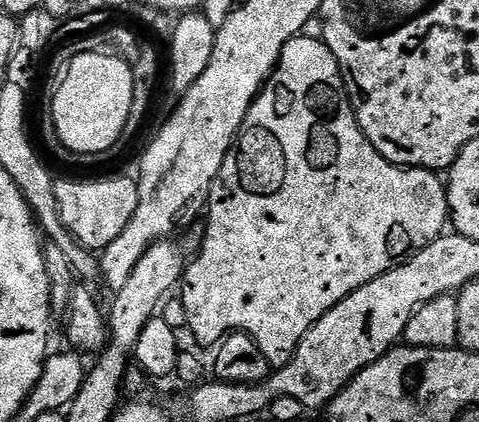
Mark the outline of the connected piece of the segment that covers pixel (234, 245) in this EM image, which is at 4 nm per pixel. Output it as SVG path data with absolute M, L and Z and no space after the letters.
M297 37L290 40L282 49L280 62L264 85L264 90L253 101L244 123L240 126L238 138L229 151L218 177L208 192L208 232L204 235L204 244L200 247L200 256L187 264L182 280L182 298L186 305L188 318L187 330L200 343L219 344L221 340L233 333L249 335L262 349L273 368L289 363L296 346L306 337L306 333L320 320L338 301L350 297L354 289L362 289L374 277L382 277L390 269L394 269L405 259L421 251L445 234L450 223L448 214L448 192L446 183L437 172L425 171L422 167L399 167L396 163L386 161L368 138L356 120L352 102L348 100L348 90L344 84L344 75L340 71L334 53L319 38L304 39Z

